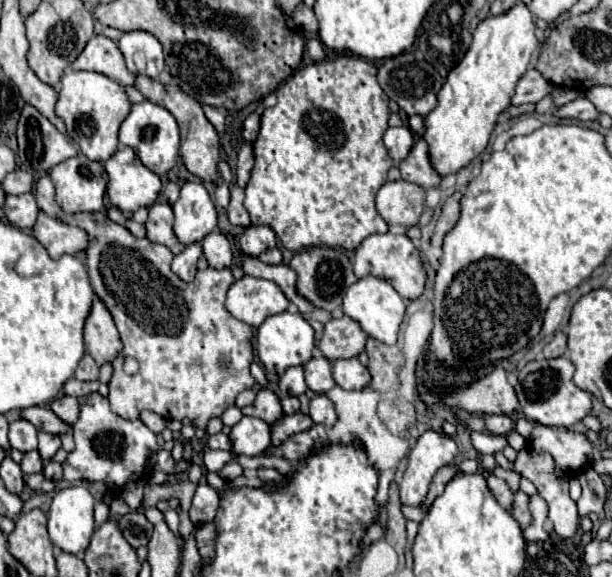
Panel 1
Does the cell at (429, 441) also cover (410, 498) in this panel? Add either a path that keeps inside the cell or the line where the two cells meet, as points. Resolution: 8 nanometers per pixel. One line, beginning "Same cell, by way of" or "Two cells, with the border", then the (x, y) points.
Same cell, by way of (428, 469), (409, 485)

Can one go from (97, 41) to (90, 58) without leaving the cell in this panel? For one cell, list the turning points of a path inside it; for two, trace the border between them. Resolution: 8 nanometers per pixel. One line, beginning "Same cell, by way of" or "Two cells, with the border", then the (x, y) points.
Same cell, by way of (90, 49)

